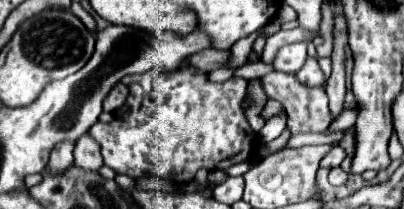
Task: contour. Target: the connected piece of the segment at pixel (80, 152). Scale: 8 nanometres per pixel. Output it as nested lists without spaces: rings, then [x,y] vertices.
[[[84,134],[84,138],[80,138],[74,148],[74,166],[92,172],[98,172],[102,168],[100,148],[88,134]]]

